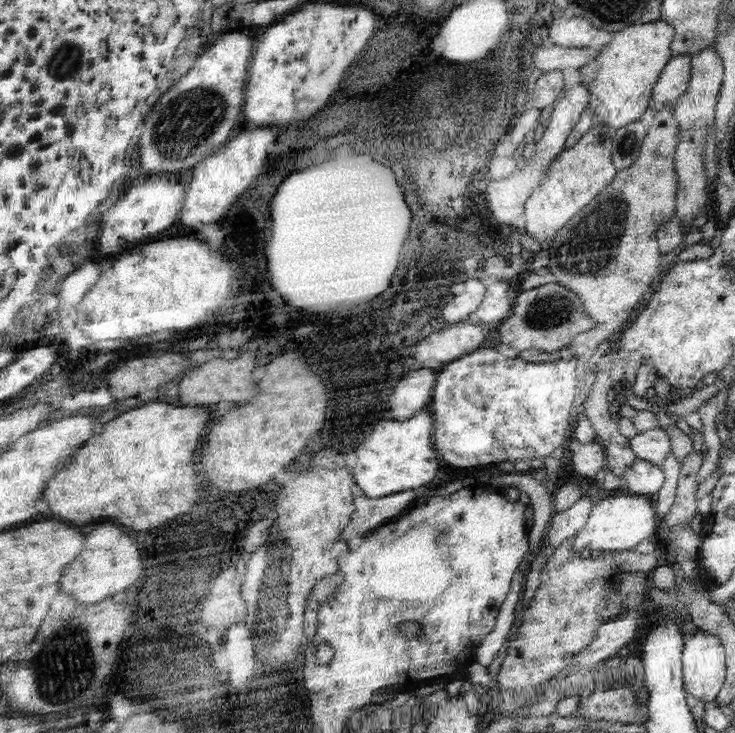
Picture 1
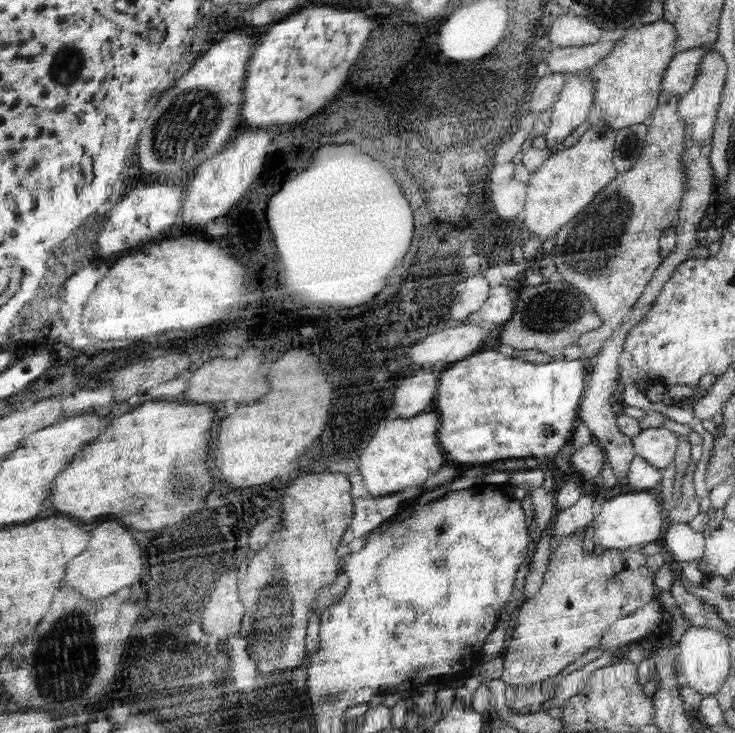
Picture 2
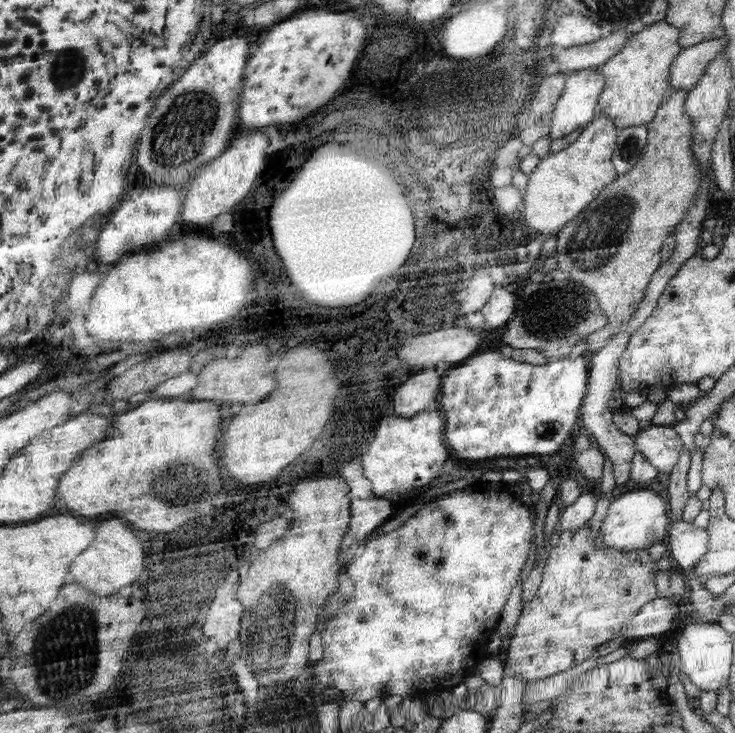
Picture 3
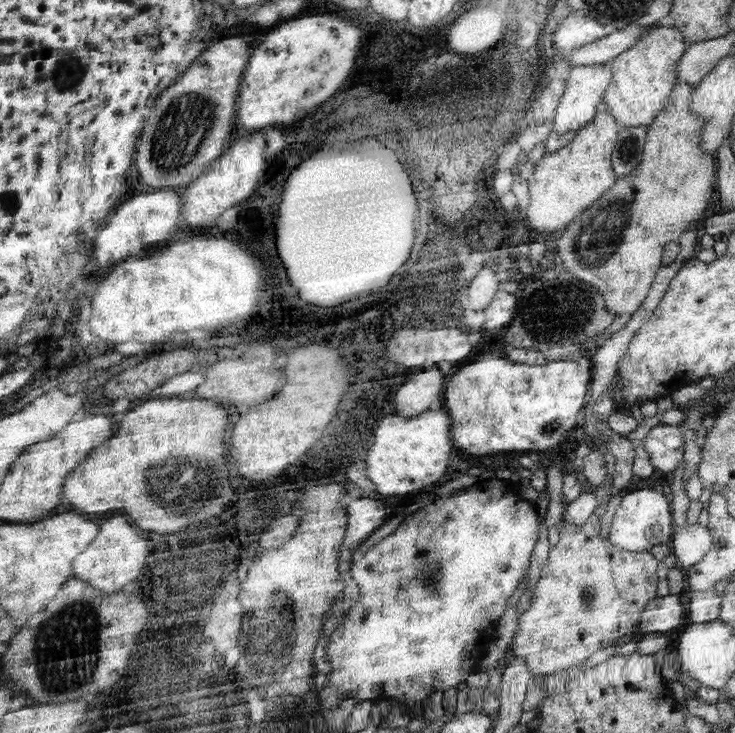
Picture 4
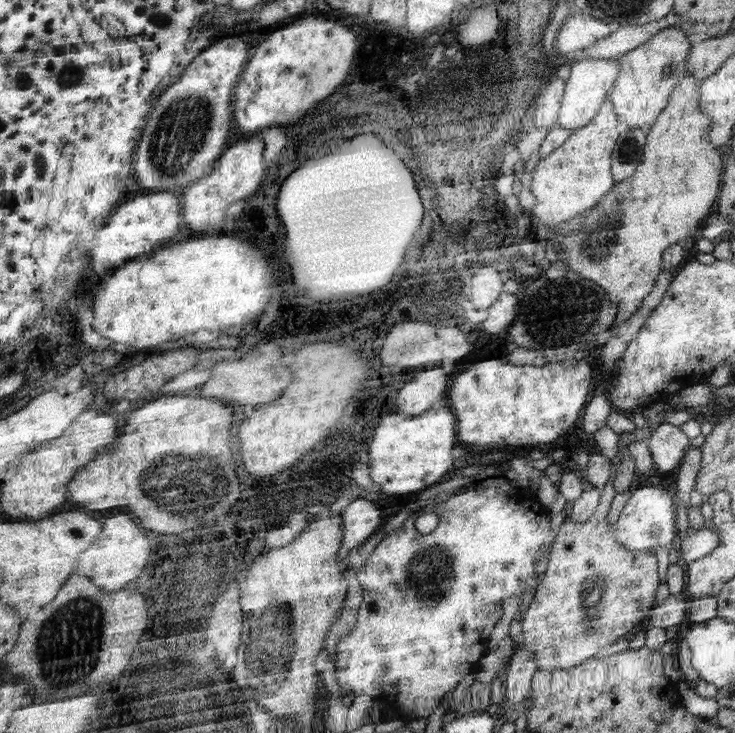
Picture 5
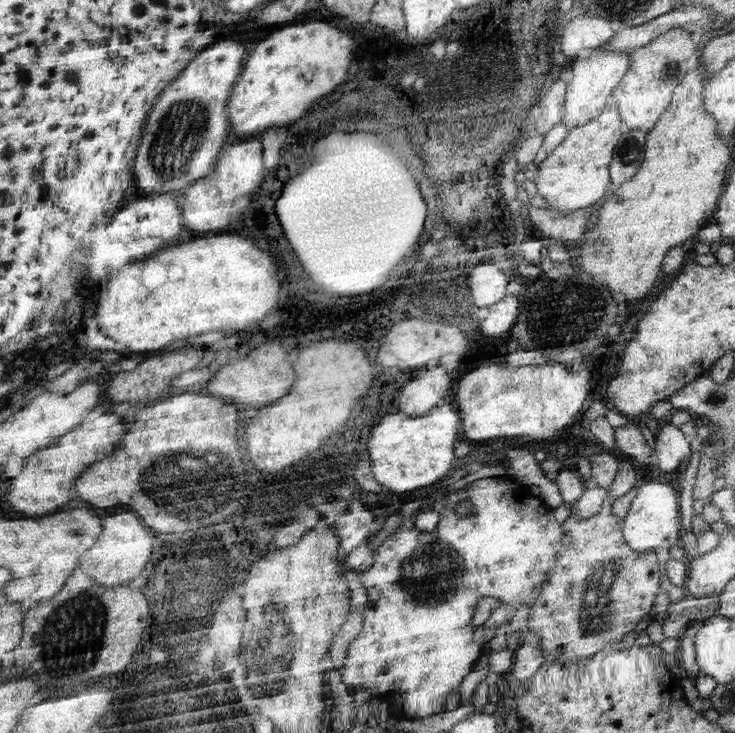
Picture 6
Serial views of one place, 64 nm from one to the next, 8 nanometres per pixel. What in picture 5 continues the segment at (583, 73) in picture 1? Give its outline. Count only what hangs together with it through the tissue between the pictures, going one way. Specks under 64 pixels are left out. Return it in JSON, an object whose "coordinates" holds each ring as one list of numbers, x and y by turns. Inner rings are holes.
{"coordinates":[[667,28,651,38,647,44,619,58,621,76,609,92,609,102,613,104,613,112,625,128,637,126,643,130,651,130,657,124,661,114,669,108,675,88,683,82,683,78,689,76,687,60,691,56,691,50,693,46,685,30]]}

